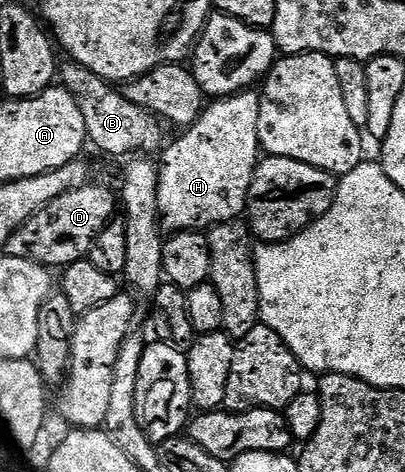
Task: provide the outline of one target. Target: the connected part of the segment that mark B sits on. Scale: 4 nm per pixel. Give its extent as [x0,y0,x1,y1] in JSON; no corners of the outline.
[61,62,164,158]

